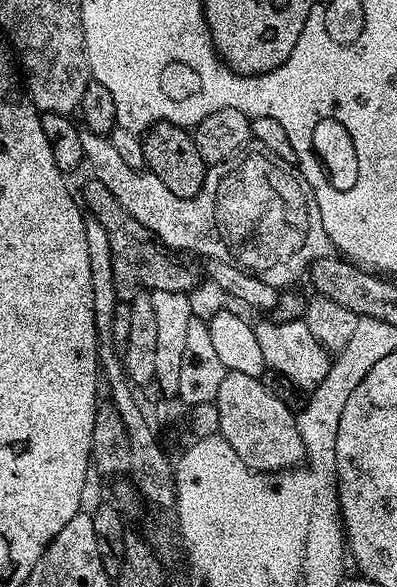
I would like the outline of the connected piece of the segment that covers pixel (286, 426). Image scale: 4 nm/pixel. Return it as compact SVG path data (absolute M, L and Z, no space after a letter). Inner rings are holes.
M227 371L214 401L220 423L219 435L232 447L237 461L254 472L283 472L304 460L304 443L295 411L291 412L259 376Z

